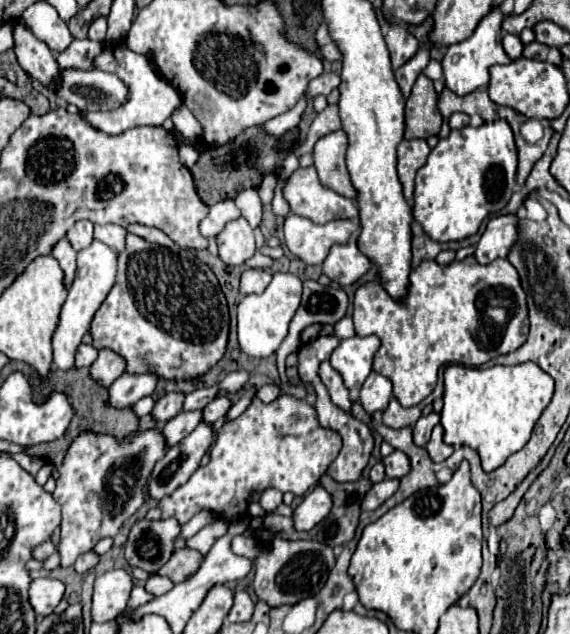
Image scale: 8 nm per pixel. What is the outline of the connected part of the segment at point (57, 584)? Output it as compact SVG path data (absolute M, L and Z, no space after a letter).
M38 577L30 583L30 603L36 615L50 615L64 597L64 583L50 577Z

